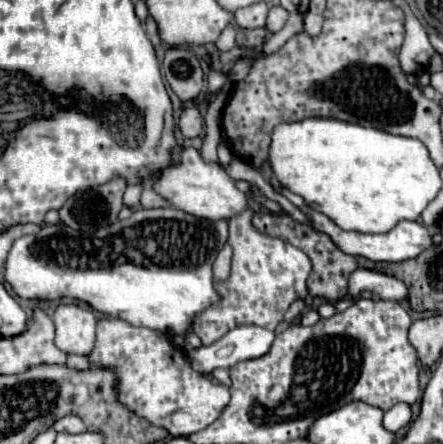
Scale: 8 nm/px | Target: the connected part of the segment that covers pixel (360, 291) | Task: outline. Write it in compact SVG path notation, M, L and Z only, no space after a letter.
M358 268L350 274L350 294L354 298L402 302L408 298L408 288L402 280L394 276Z

